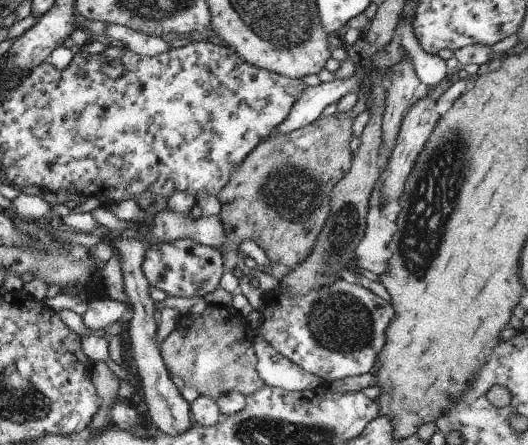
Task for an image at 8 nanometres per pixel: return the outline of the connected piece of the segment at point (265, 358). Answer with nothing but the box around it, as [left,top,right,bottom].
[251,332,326,393]

